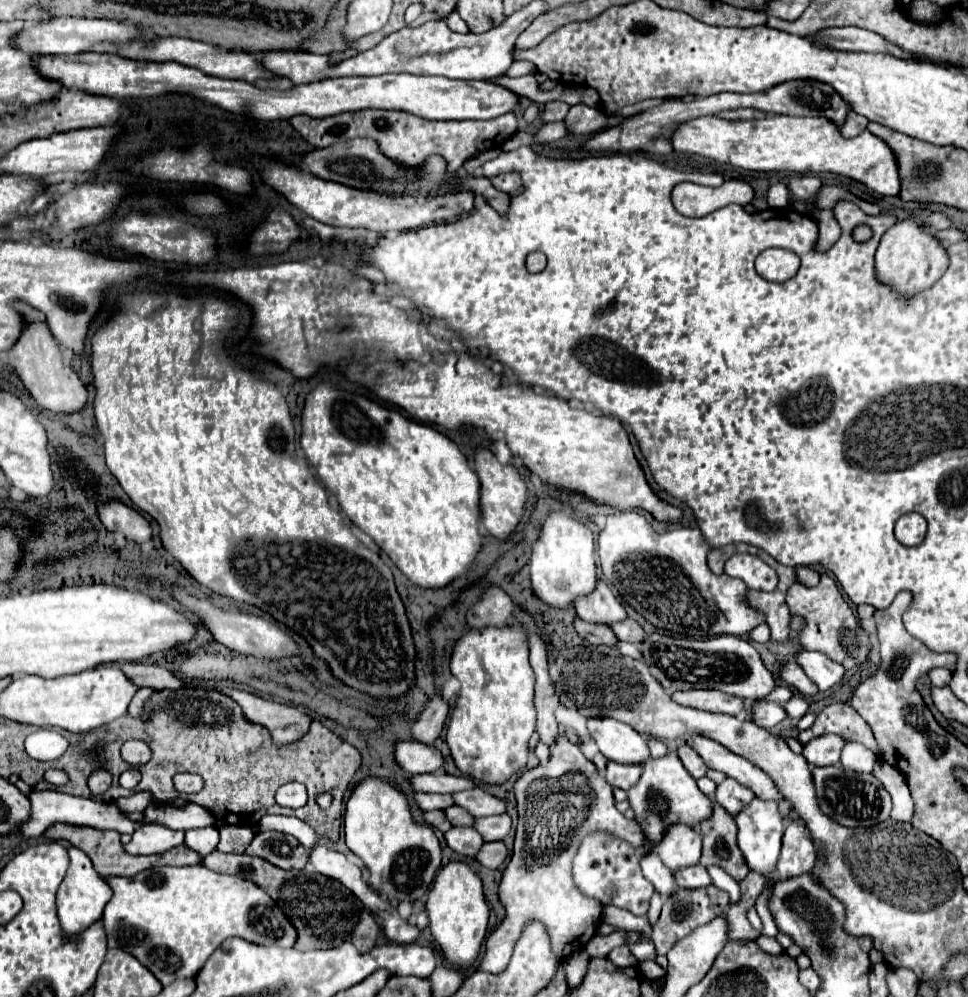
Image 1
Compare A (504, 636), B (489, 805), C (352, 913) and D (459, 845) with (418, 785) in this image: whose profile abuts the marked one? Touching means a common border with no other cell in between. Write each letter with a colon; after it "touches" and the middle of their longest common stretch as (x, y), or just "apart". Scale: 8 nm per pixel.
A: touches (469, 778)
B: touches (464, 789)
C: apart
D: apart

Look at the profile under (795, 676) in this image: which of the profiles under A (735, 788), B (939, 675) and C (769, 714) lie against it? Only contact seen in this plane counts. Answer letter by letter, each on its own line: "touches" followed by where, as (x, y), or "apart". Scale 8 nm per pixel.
A: apart
B: apart
C: apart

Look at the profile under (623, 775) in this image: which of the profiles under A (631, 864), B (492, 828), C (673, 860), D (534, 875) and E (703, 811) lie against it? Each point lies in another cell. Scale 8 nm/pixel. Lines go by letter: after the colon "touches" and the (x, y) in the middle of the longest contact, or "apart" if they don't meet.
A: apart
B: apart
C: apart
D: touches (608, 782)
E: touches (638, 779)

